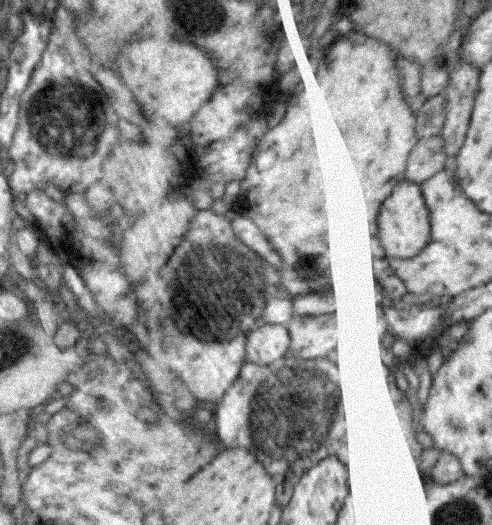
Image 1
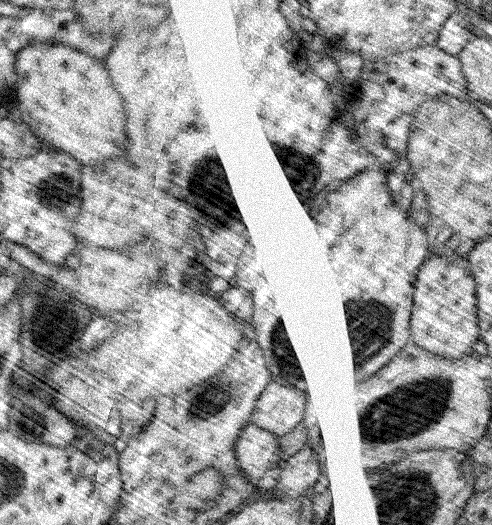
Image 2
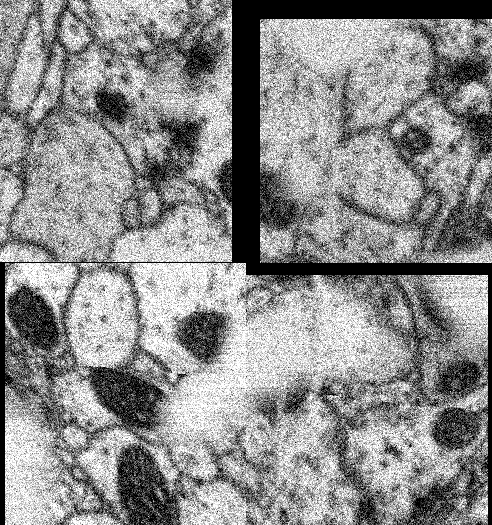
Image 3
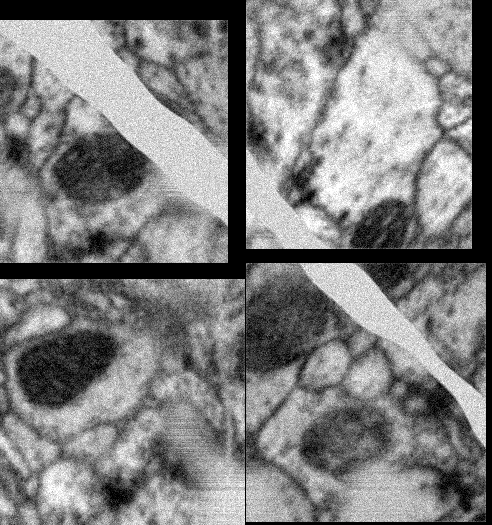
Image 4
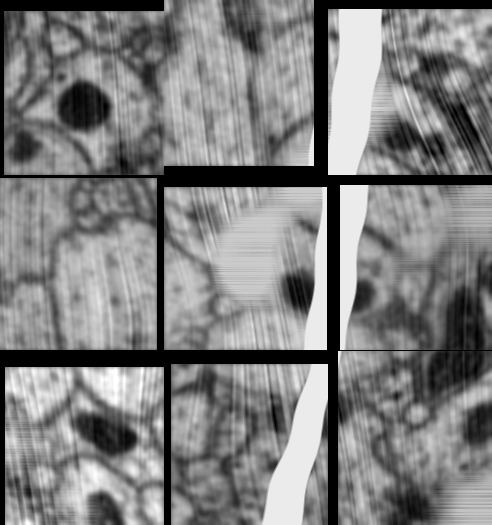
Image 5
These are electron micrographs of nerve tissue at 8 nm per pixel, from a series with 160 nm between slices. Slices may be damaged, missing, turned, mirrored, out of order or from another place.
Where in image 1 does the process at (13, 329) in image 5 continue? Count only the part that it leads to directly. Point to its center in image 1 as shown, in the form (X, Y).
(406, 229)

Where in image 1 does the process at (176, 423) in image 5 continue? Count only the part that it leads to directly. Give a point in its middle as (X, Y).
(273, 341)

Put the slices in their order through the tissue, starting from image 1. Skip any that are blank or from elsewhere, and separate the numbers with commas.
1, 4, 2, 3, 5

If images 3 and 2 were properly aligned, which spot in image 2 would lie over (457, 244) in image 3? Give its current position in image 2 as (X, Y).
(36, 289)

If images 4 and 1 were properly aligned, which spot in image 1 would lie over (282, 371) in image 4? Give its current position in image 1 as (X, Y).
(224, 349)

